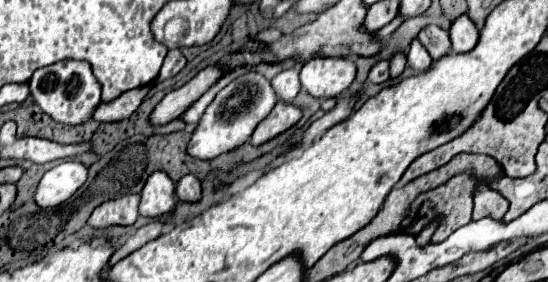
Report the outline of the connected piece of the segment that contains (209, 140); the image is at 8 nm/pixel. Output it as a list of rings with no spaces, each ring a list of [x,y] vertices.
[[[246,72],[238,76],[226,88],[222,88],[204,110],[200,122],[196,124],[196,130],[190,136],[188,154],[198,160],[214,160],[220,154],[240,148],[250,140],[256,124],[260,124],[260,120],[264,120],[272,112],[276,102],[276,92],[262,74]]]

